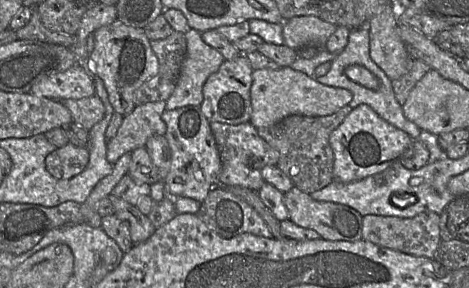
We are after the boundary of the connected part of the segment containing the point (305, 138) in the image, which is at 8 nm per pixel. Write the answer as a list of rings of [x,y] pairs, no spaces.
[[[349,105],[327,116],[290,115],[278,123],[256,128],[259,136],[279,152],[277,167],[281,169],[301,191],[311,194],[333,181],[334,154],[329,137],[352,111]]]

